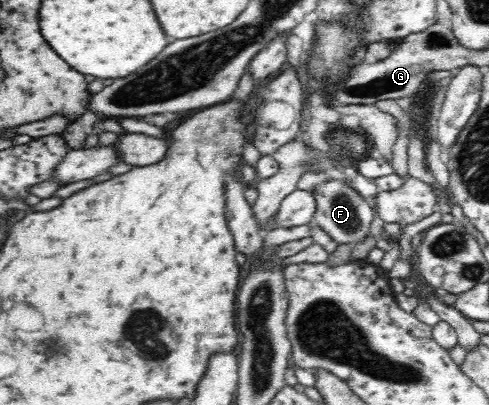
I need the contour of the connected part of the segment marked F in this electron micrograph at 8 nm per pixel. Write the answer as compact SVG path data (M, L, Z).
M331 180L318 185L313 191L318 202L318 210L313 217L313 223L321 227L338 245L343 243L355 245L366 239L368 235L375 234L370 228L374 217L373 207L368 205L366 199L358 195L345 182Z

